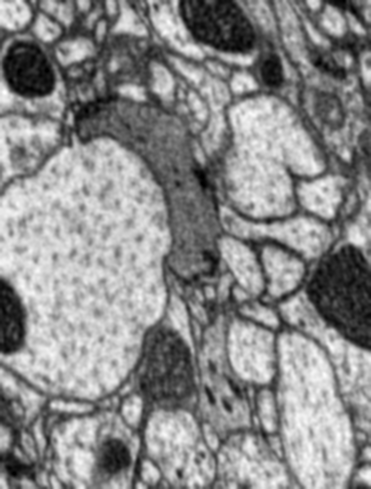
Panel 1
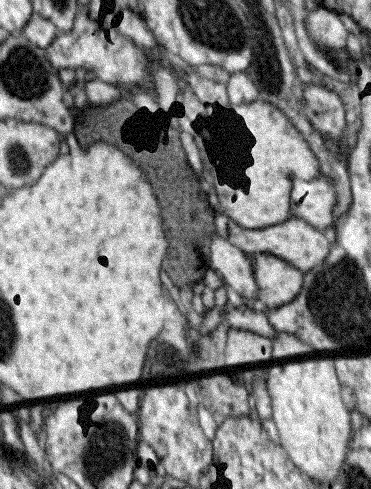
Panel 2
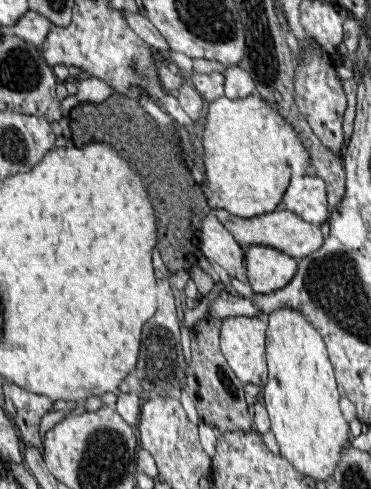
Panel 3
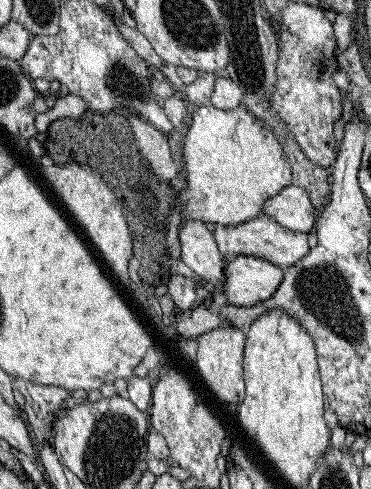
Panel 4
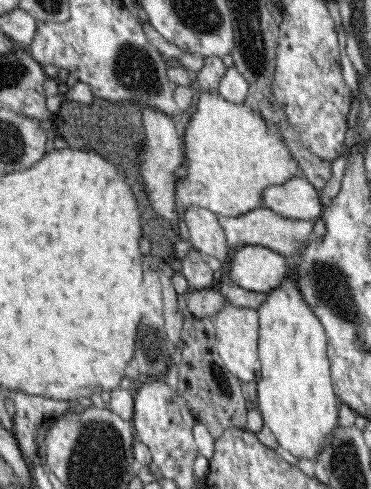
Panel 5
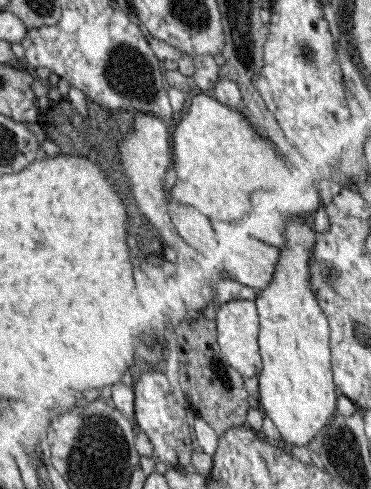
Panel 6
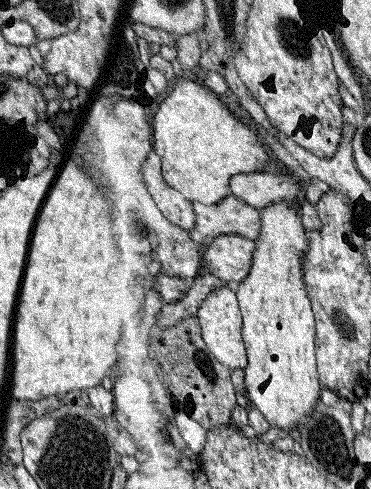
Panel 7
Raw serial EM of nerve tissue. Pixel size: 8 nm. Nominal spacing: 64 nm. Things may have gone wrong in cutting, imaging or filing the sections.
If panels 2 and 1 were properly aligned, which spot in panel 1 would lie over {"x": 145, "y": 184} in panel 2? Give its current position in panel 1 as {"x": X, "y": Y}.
{"x": 144, "y": 180}

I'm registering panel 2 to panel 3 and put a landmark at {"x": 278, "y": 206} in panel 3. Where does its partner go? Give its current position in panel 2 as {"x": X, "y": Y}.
{"x": 279, "y": 214}

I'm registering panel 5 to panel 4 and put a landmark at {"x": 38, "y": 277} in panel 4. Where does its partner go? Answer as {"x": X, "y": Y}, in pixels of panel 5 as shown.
{"x": 31, "y": 284}

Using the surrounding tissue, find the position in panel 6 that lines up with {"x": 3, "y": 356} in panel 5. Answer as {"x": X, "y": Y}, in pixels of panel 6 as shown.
{"x": 0, "y": 360}

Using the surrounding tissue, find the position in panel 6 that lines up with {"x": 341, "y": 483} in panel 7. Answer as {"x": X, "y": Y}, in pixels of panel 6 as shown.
{"x": 352, "y": 487}

